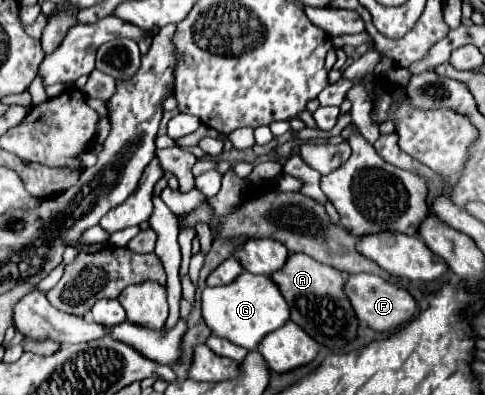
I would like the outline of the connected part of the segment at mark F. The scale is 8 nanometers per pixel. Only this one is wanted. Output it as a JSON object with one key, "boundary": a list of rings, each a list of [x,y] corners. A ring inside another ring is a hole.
{"boundary":[[[352,274],[346,282],[346,294],[356,310],[358,320],[364,320],[376,332],[388,332],[406,324],[416,314],[416,300],[410,292],[388,284],[374,274]]]}

